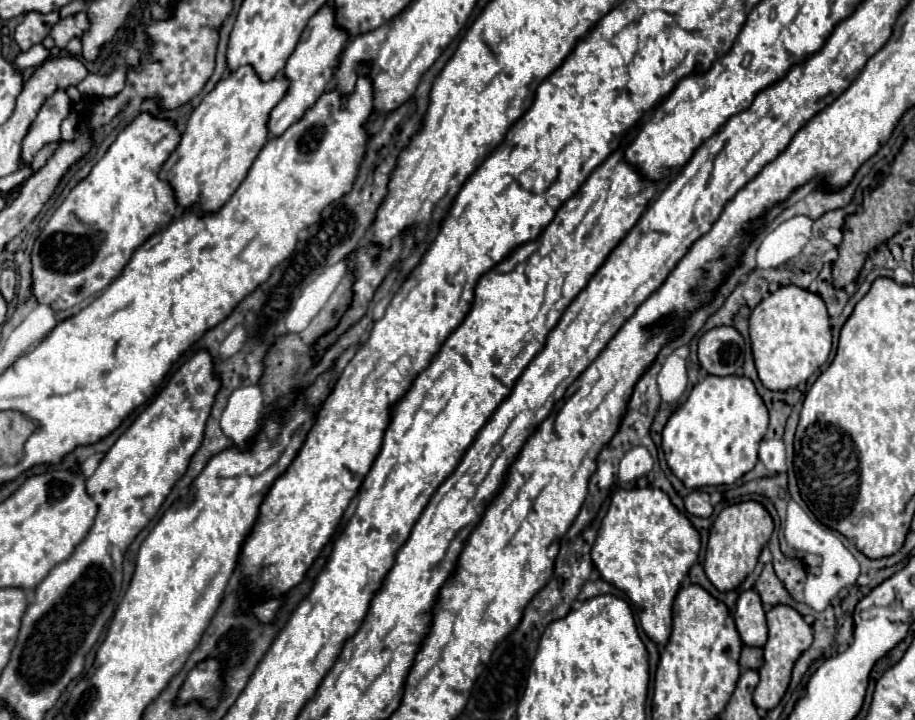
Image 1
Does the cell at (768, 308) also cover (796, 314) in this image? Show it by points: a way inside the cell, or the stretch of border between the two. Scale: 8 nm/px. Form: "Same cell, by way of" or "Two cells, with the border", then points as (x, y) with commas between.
Same cell, by way of (781, 315)

